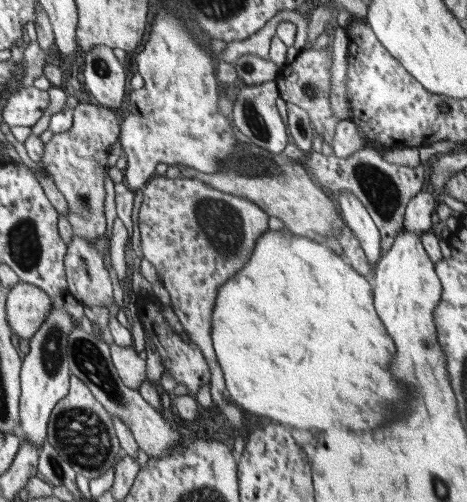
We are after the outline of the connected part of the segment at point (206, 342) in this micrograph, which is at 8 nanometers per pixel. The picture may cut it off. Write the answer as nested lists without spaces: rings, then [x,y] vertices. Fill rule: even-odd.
[[[157,174],[146,182],[145,187],[138,193],[135,211],[136,235],[143,257],[156,268],[158,280],[170,294],[170,306],[190,339],[201,349],[209,365],[212,374],[210,394],[213,403],[218,404],[228,420],[236,427],[242,425],[242,413],[239,406],[223,396],[226,393],[224,374],[218,365],[210,337],[212,314],[218,288],[249,262],[256,240],[269,229],[267,224],[269,217],[260,206],[249,199],[214,190],[197,178],[167,178]]]

